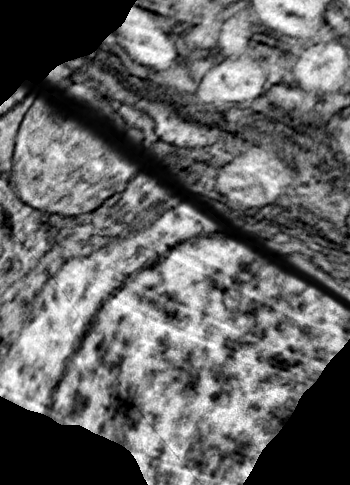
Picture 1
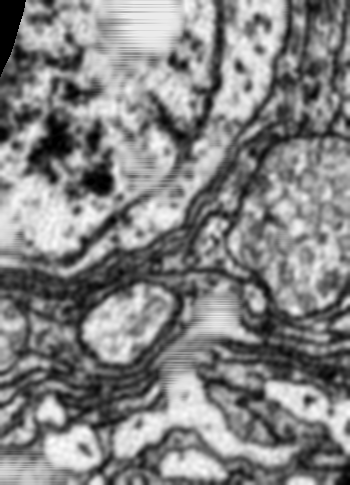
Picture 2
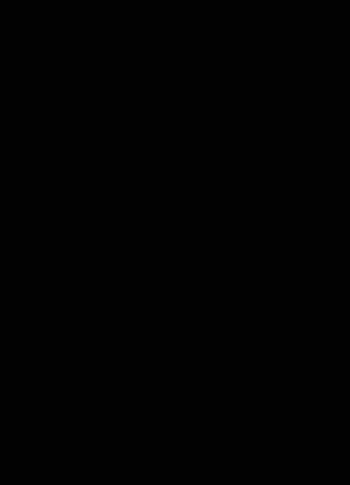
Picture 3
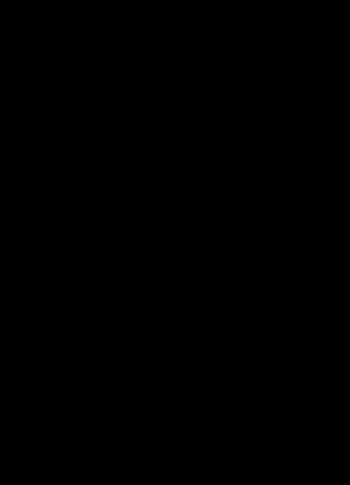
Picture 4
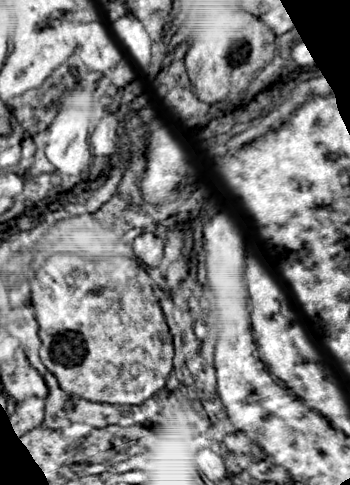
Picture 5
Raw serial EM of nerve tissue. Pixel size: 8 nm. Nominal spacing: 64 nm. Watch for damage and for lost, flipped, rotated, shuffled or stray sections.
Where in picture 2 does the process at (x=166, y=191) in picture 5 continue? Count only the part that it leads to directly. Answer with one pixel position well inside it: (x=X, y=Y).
(x=128, y=322)

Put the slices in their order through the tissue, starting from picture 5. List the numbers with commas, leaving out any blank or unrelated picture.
5, 1, 2

